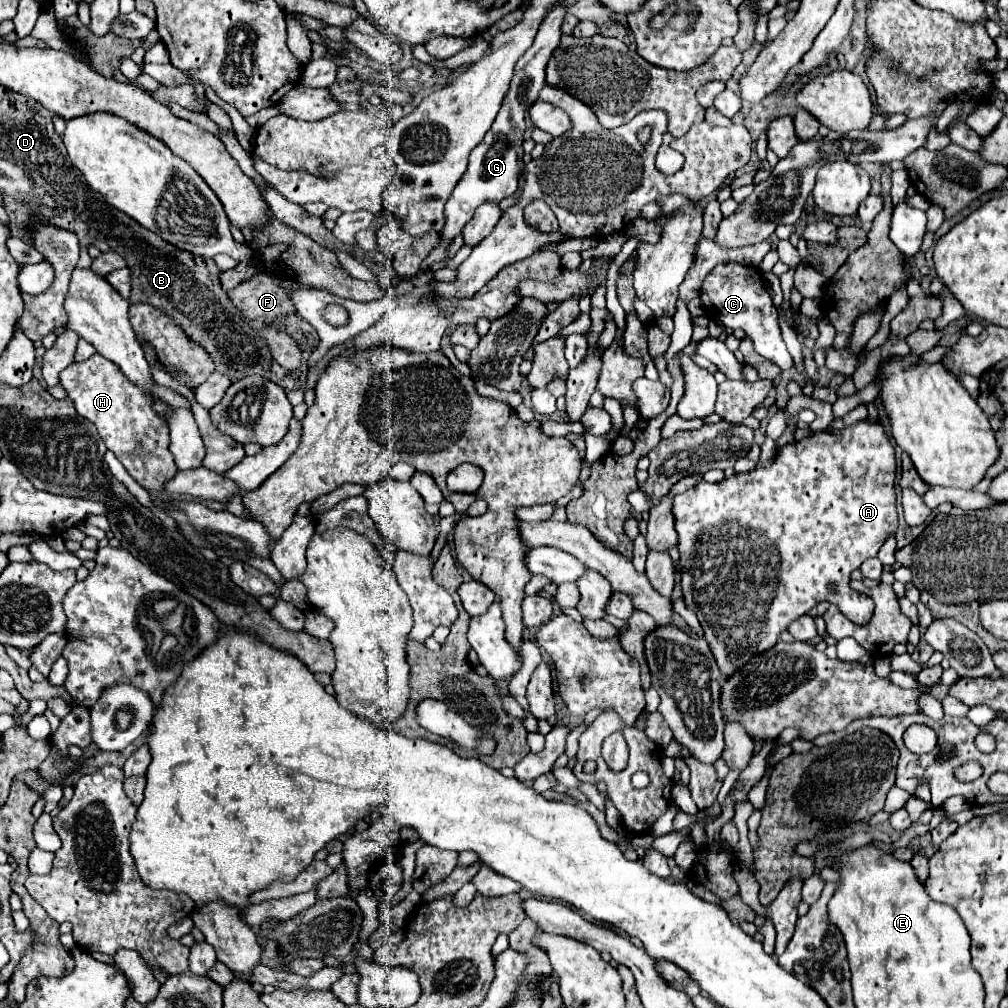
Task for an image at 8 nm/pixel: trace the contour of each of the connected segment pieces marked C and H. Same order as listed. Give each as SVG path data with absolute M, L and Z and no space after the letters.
M726 263L718 265L708 273L702 285L702 303L706 309L706 315L712 321L720 321L724 327L730 329L742 329L748 339L752 339L754 349L766 357L768 361L776 363L780 369L792 367L792 357L782 341L780 325L778 325L778 309L772 303L772 297L768 295L768 289L764 285L762 273L754 267L744 267L738 263Z
M94 353L82 363L72 363L60 373L60 385L74 401L76 411L96 425L106 447L120 459L126 471L150 491L164 491L164 485L178 473L174 457L170 453L168 425L148 409L148 397L132 385L112 361Z

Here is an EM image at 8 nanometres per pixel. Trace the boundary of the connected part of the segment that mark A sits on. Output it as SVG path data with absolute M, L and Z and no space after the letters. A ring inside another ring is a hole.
M864 419L860 423L846 427L844 431L838 431L838 433L820 431L808 439L786 445L778 453L778 457L772 461L772 465L768 465L766 469L754 469L752 473L746 473L746 475L734 475L720 483L702 481L702 485L696 485L674 497L672 513L676 517L676 531L678 531L678 545L680 545L680 563L682 563L682 581L680 583L682 583L682 591L684 591L684 601L686 601L688 609L692 609L698 615L698 621L704 629L704 637L712 647L716 663L720 665L722 681L724 681L724 677L728 677L728 673L734 673L740 665L744 665L744 661L750 661L752 655L776 645L778 635L782 631L786 631L786 627L796 617L806 615L818 601L834 603L854 623L860 623L860 625L868 623L868 619L872 617L872 599L850 589L850 573L854 569L858 569L866 559L876 557L884 539L890 533L896 533L896 529L898 529L894 479L896 479L894 447L892 447L890 439L886 437L882 425L870 423L870 419ZM830 585L836 585L836 589L832 591Z

